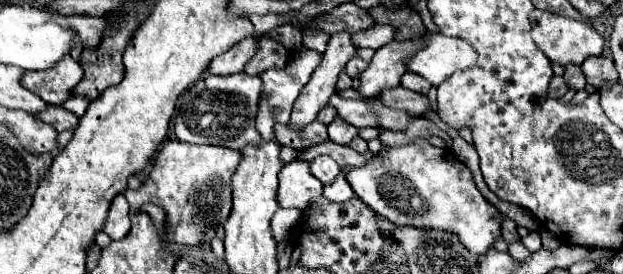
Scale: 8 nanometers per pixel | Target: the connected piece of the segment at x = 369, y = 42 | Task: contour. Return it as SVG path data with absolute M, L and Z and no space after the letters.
M373 25L371 29L353 33L351 35L351 43L355 47L379 49L379 47L391 43L393 41L393 35L395 35L395 27L391 27L391 25Z

